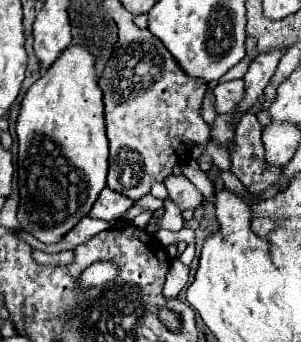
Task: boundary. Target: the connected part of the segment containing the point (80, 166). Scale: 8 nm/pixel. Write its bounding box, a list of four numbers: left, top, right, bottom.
[17,45,109,243]

